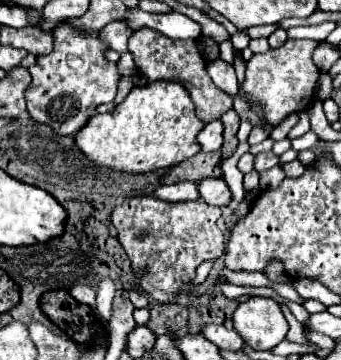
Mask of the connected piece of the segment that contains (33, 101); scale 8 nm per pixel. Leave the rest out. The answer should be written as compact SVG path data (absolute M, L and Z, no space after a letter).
M60 23L54 33L54 47L48 55L40 55L28 69L32 83L26 91L28 113L32 119L50 125L60 135L76 135L102 103L112 103L120 73L116 63L110 63L104 53L110 49L98 31L76 29L68 23Z

